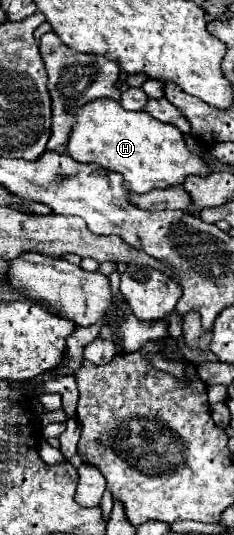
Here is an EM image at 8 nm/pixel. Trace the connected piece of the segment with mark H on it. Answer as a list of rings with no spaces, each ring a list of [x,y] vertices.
[[[96,99],[82,107],[76,115],[76,125],[72,129],[70,141],[68,141],[68,155],[78,163],[96,163],[104,167],[106,171],[116,171],[124,177],[124,183],[134,193],[148,193],[152,189],[168,189],[174,185],[184,185],[184,179],[190,175],[210,175],[210,165],[196,153],[192,153],[184,141],[184,135],[180,129],[160,123],[158,119],[152,119],[144,111],[126,111],[118,101],[112,99]]]

